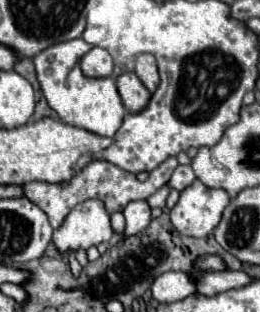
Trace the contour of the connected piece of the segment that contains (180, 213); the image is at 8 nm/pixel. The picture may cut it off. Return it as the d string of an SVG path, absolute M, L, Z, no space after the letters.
M199 179L181 191L177 205L171 209L171 223L181 235L207 237L221 221L229 195L221 189L209 189Z

